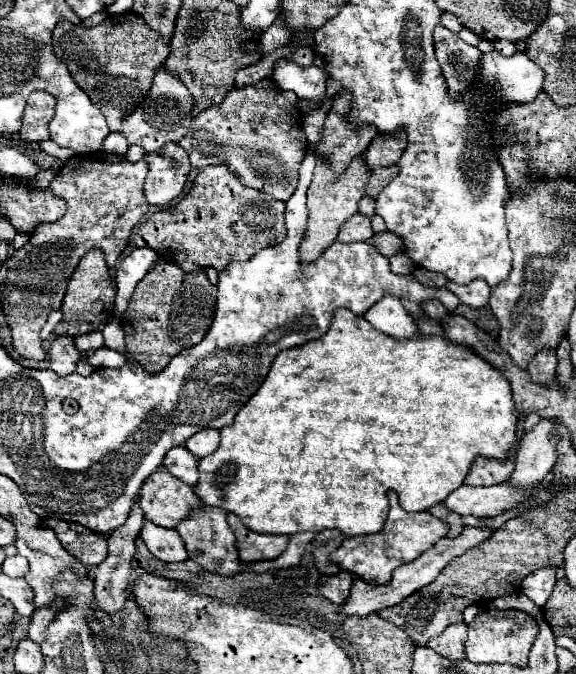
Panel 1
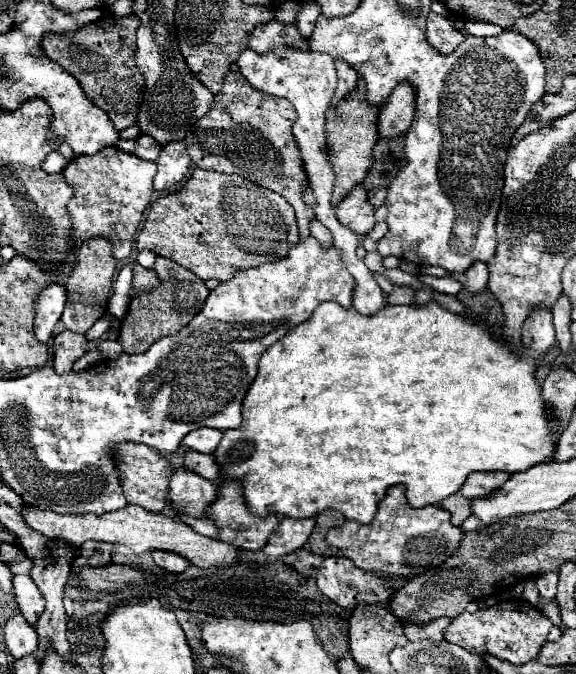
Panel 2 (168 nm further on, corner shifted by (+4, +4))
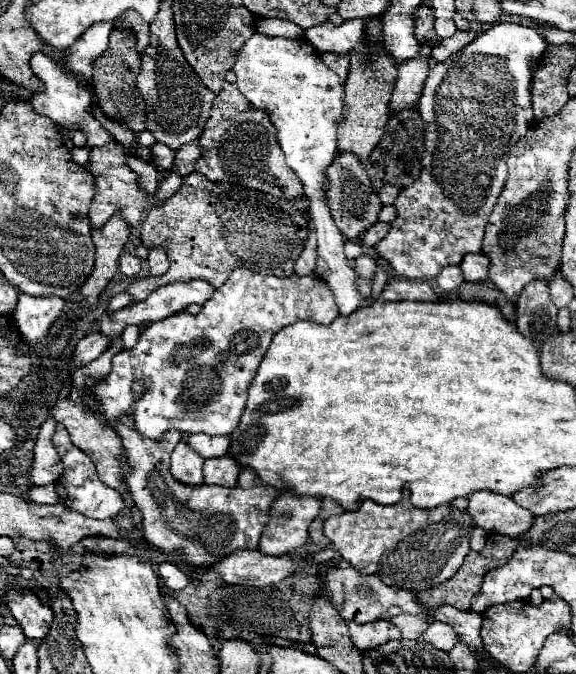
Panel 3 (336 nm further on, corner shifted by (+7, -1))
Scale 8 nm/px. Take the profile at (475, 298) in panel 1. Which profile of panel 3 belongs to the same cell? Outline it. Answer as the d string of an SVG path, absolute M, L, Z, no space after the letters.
M483 253L467 255L467 257L461 261L459 267L461 267L463 277L465 277L467 283L479 283L479 281L485 281L485 279L487 279L489 259L485 259Z

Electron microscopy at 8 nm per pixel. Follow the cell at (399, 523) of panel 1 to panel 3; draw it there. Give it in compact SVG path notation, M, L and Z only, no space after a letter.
M409 489L395 505L379 505L363 501L359 511L329 517L325 535L341 557L359 573L375 573L387 585L397 585L411 591L423 591L449 579L469 553L473 519L467 511L457 511L453 505L435 509L417 509L409 503Z

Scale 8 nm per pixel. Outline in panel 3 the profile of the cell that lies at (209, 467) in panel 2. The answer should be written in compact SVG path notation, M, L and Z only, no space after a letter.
M227 455L213 457L213 459L205 459L205 463L203 463L203 475L205 475L205 483L209 483L209 485L233 487L237 483L239 467Z

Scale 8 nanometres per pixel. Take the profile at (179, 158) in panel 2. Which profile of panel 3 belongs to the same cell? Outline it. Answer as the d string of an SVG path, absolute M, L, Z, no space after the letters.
M193 141L193 143L187 143L185 147L177 149L175 151L175 171L179 175L185 175L187 171L191 173L193 171L193 163L197 161L197 157L201 157L201 149L199 149L199 141Z

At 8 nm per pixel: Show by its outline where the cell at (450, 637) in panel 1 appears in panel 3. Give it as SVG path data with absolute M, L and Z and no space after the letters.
M395 615L391 621L399 627L403 639L419 639L429 627L425 617L421 615Z

